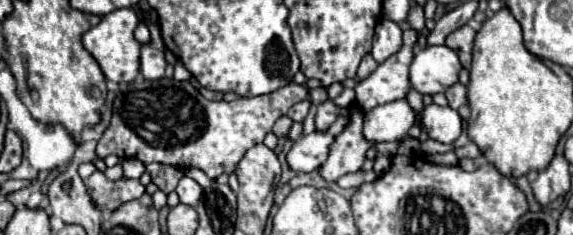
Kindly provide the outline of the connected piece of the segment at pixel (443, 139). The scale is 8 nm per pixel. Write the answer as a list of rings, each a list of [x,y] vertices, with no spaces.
[[[429,105],[423,111],[423,125],[431,139],[439,143],[453,143],[461,135],[461,117],[451,107]]]

